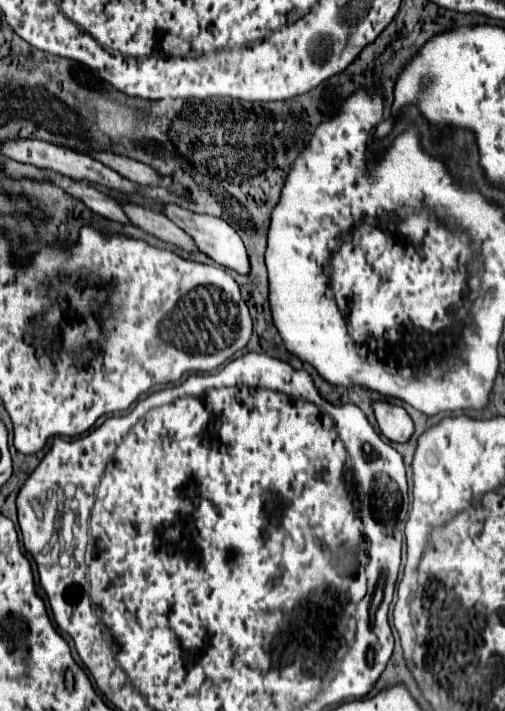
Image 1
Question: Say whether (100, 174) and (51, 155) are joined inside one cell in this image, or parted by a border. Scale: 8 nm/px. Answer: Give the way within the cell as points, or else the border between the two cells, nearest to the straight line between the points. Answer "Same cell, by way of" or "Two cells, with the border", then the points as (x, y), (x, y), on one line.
Same cell, by way of (98, 176)

